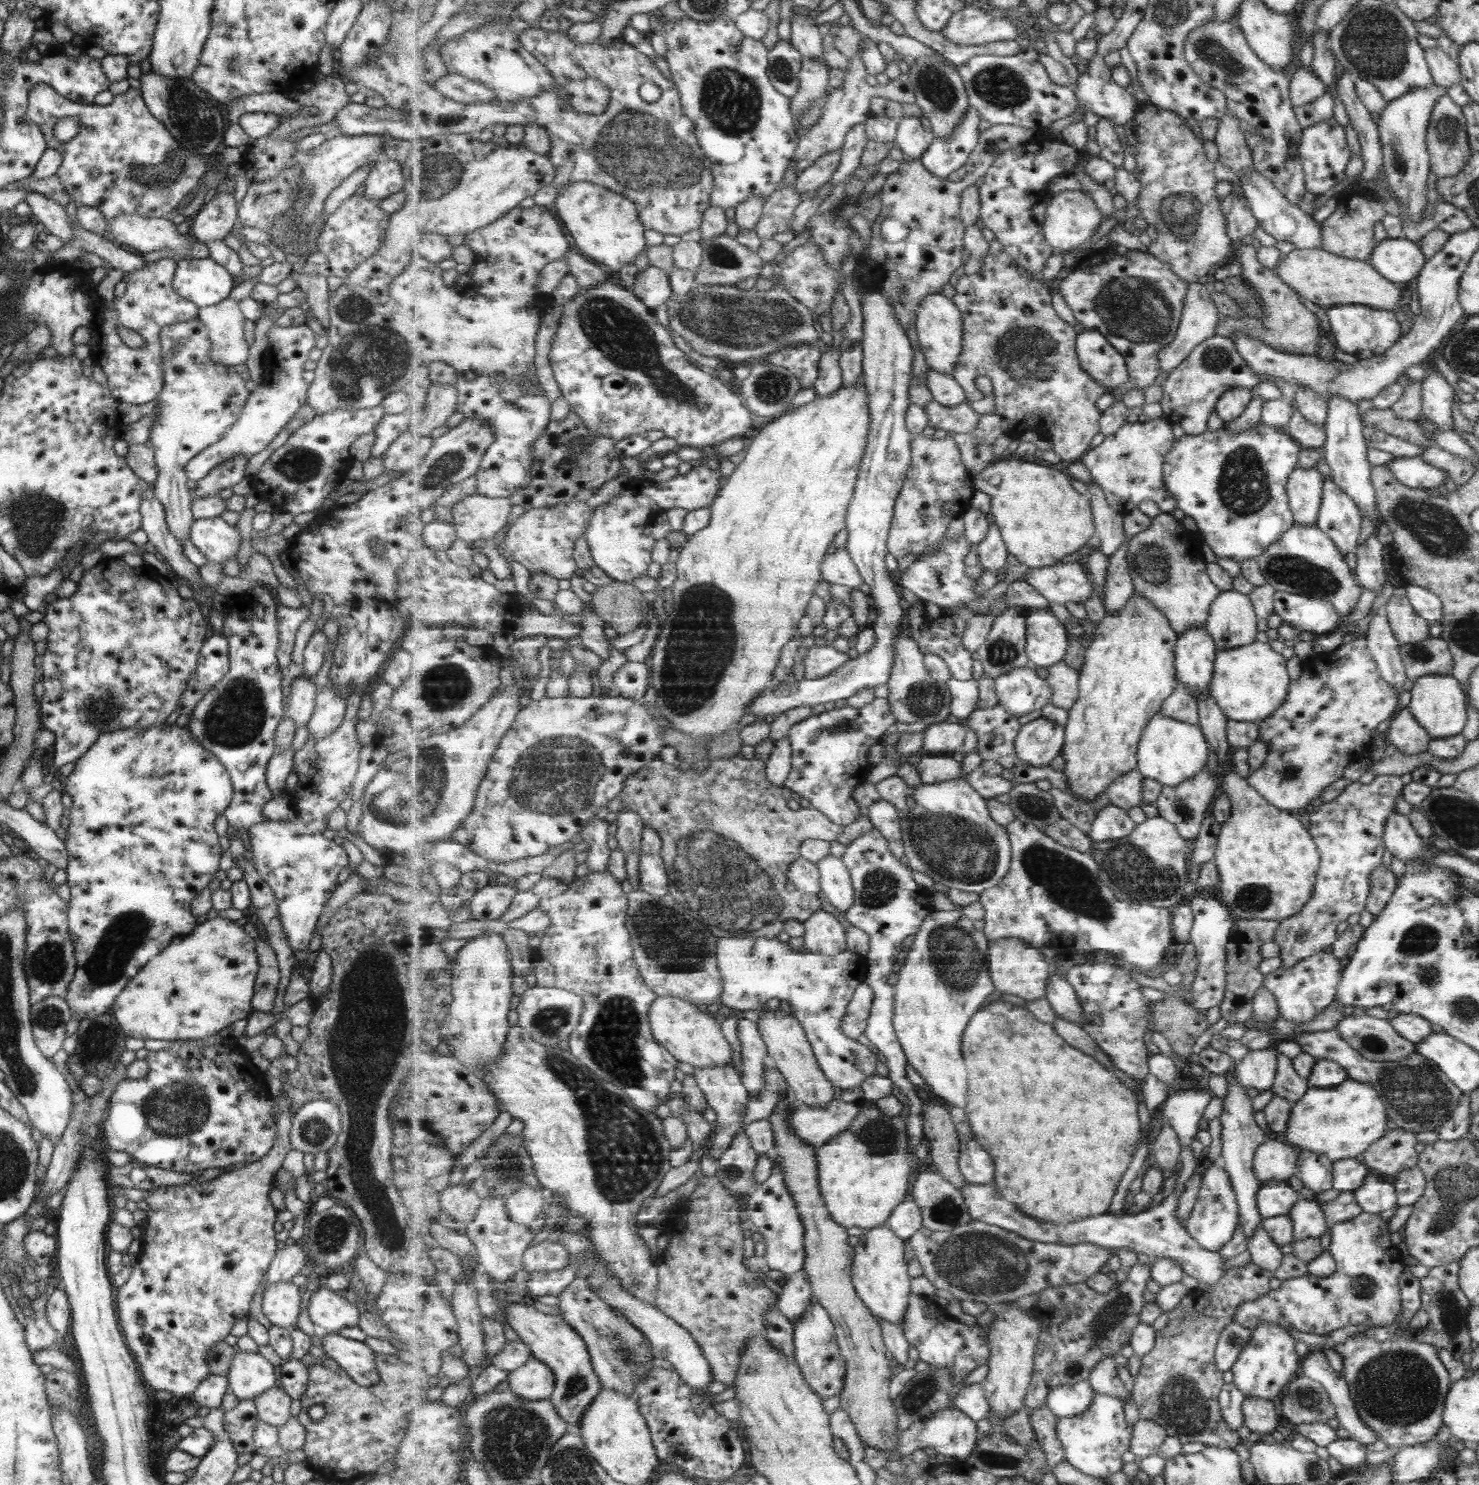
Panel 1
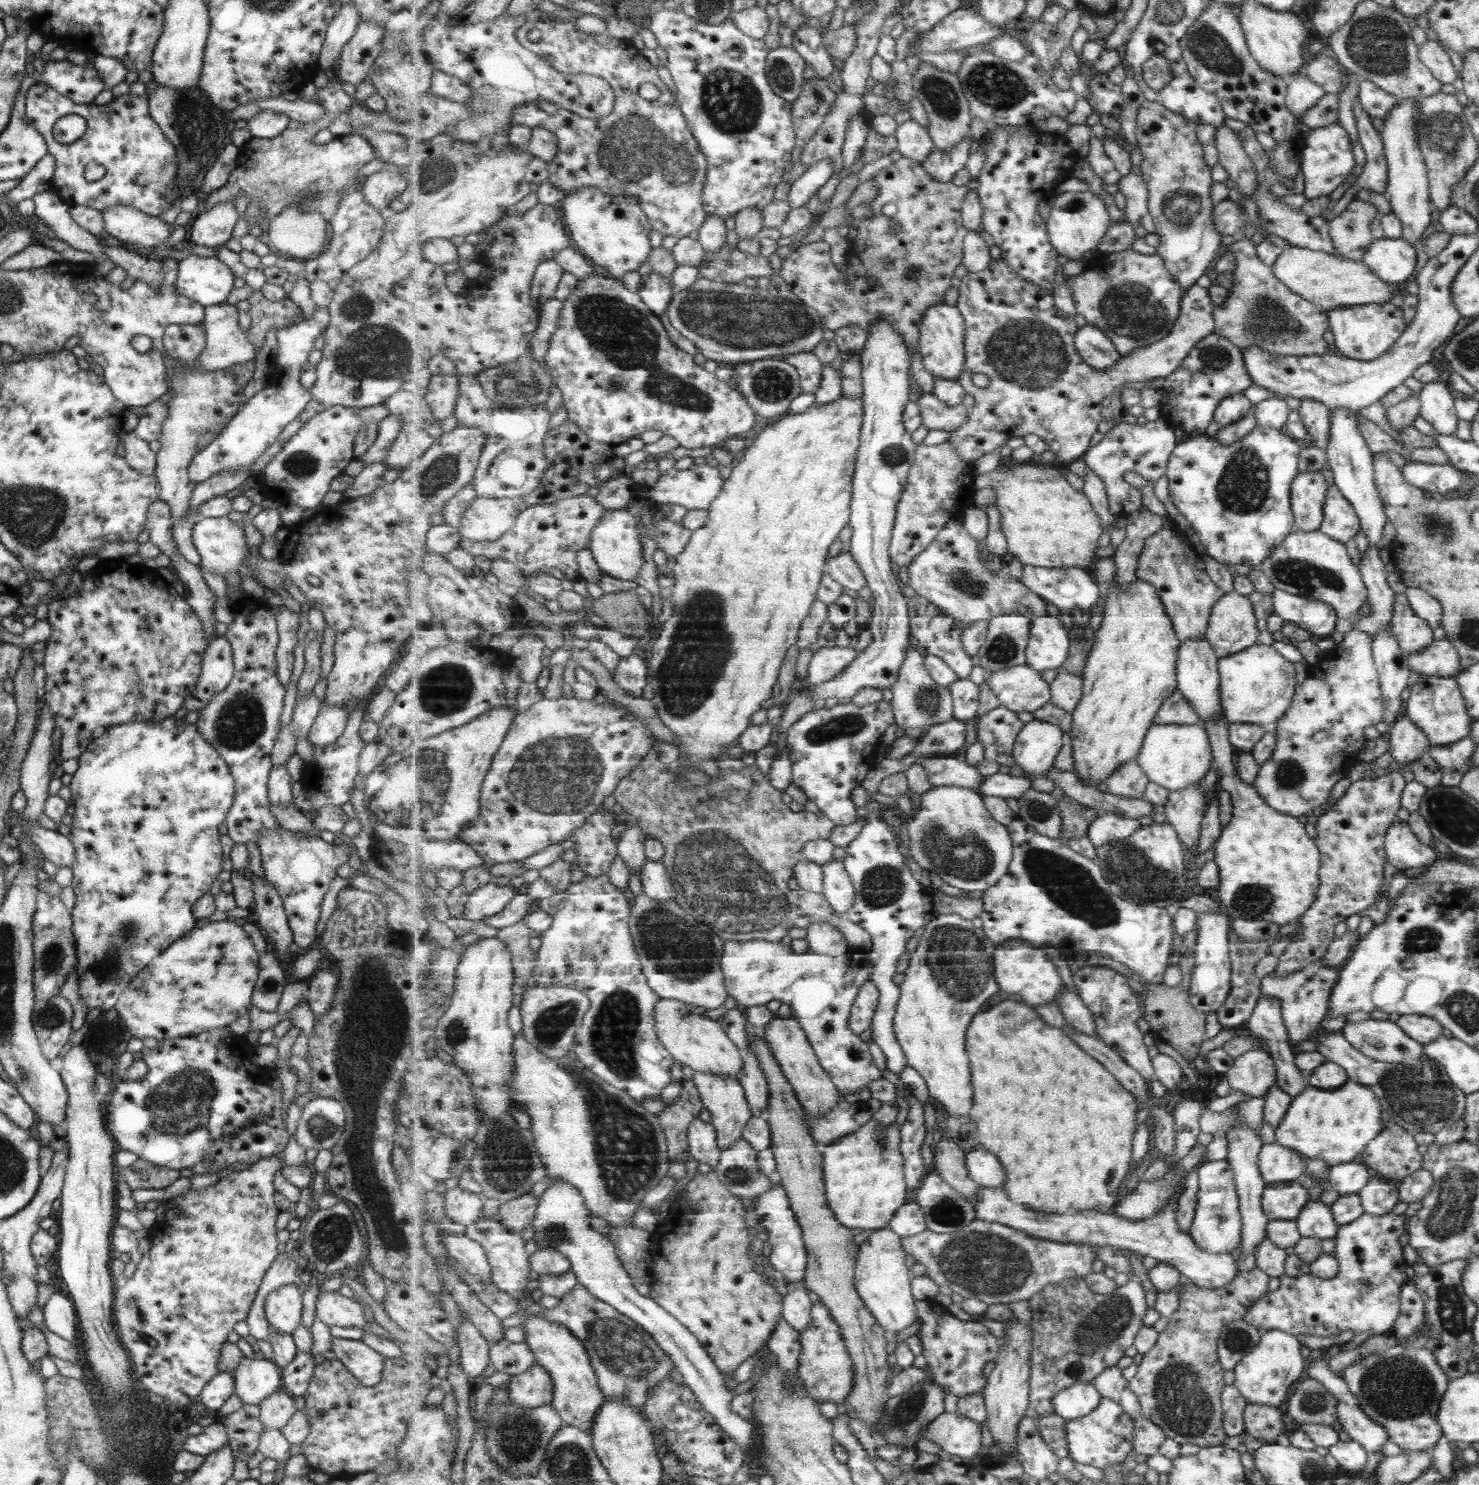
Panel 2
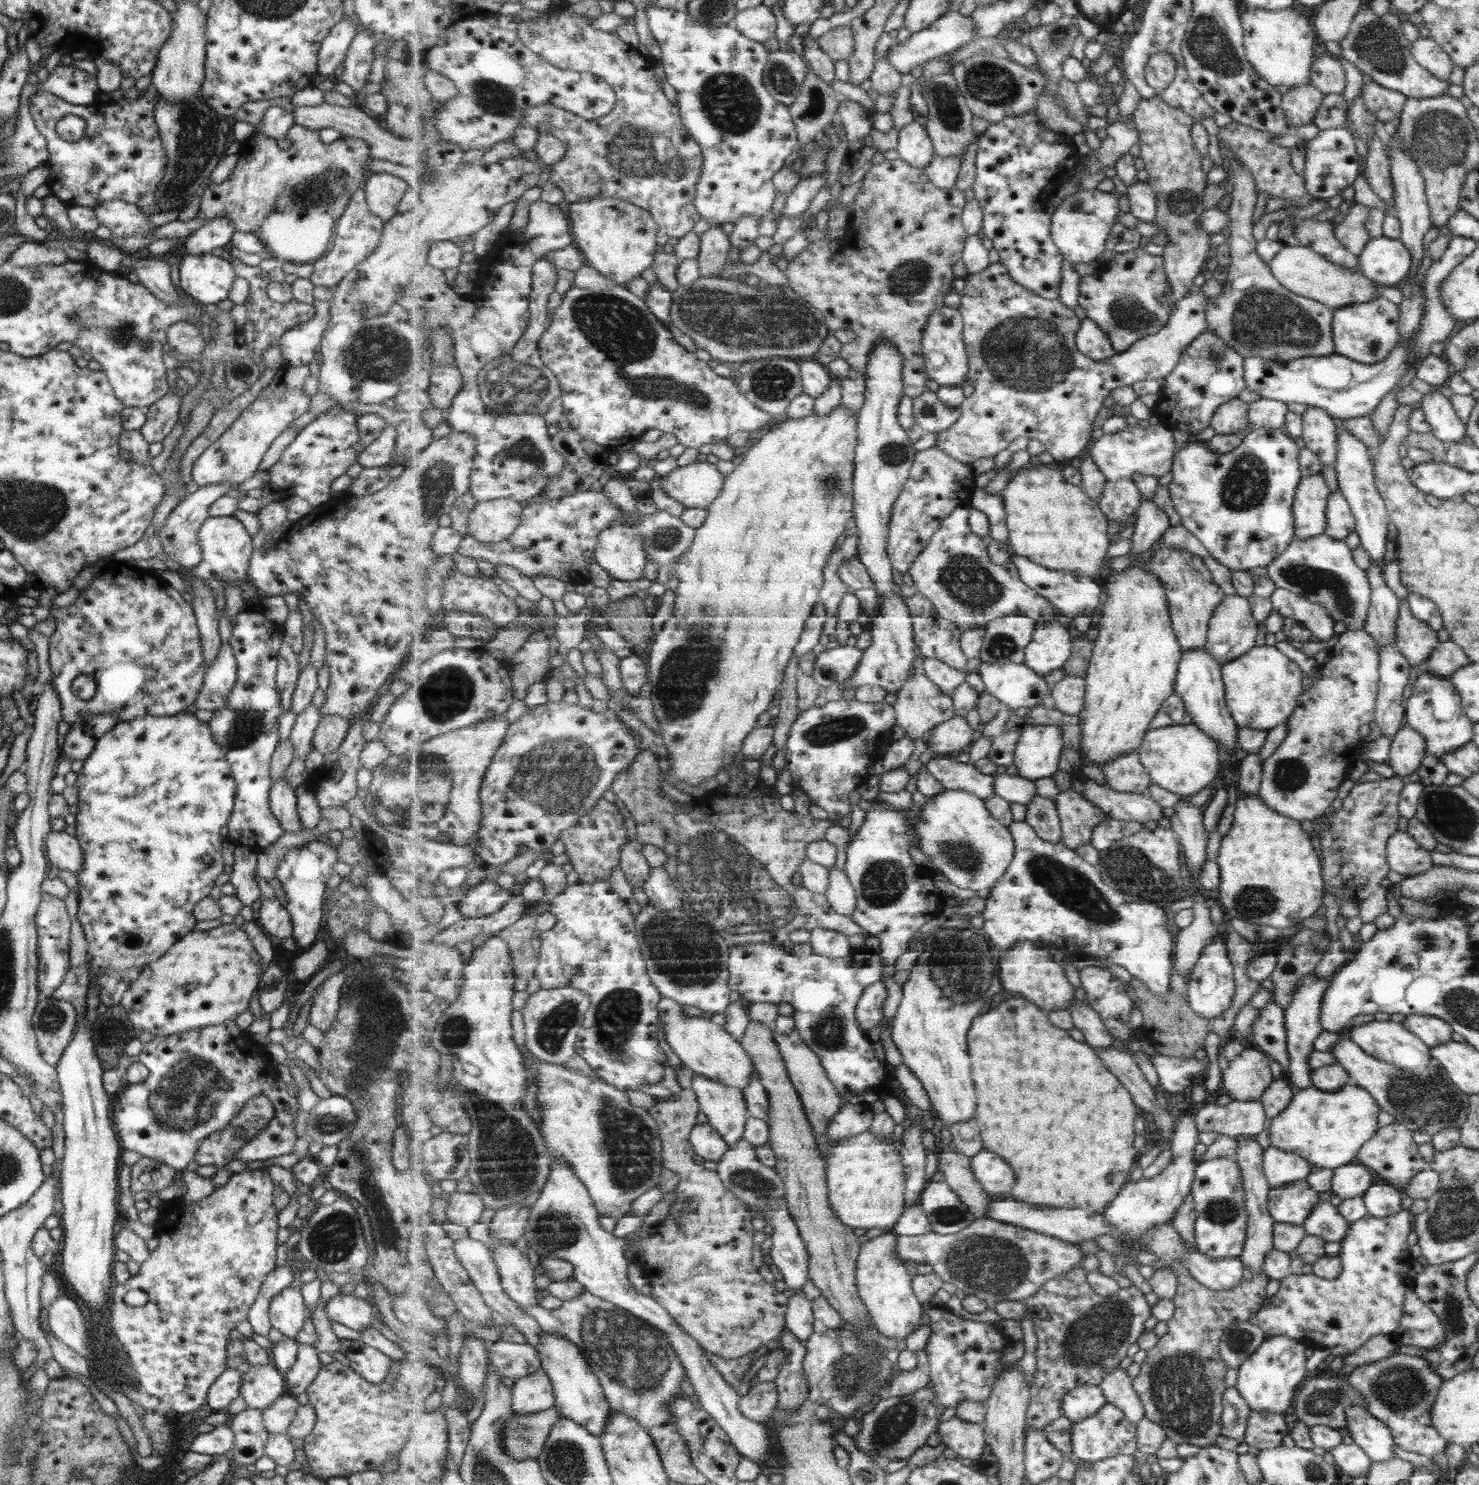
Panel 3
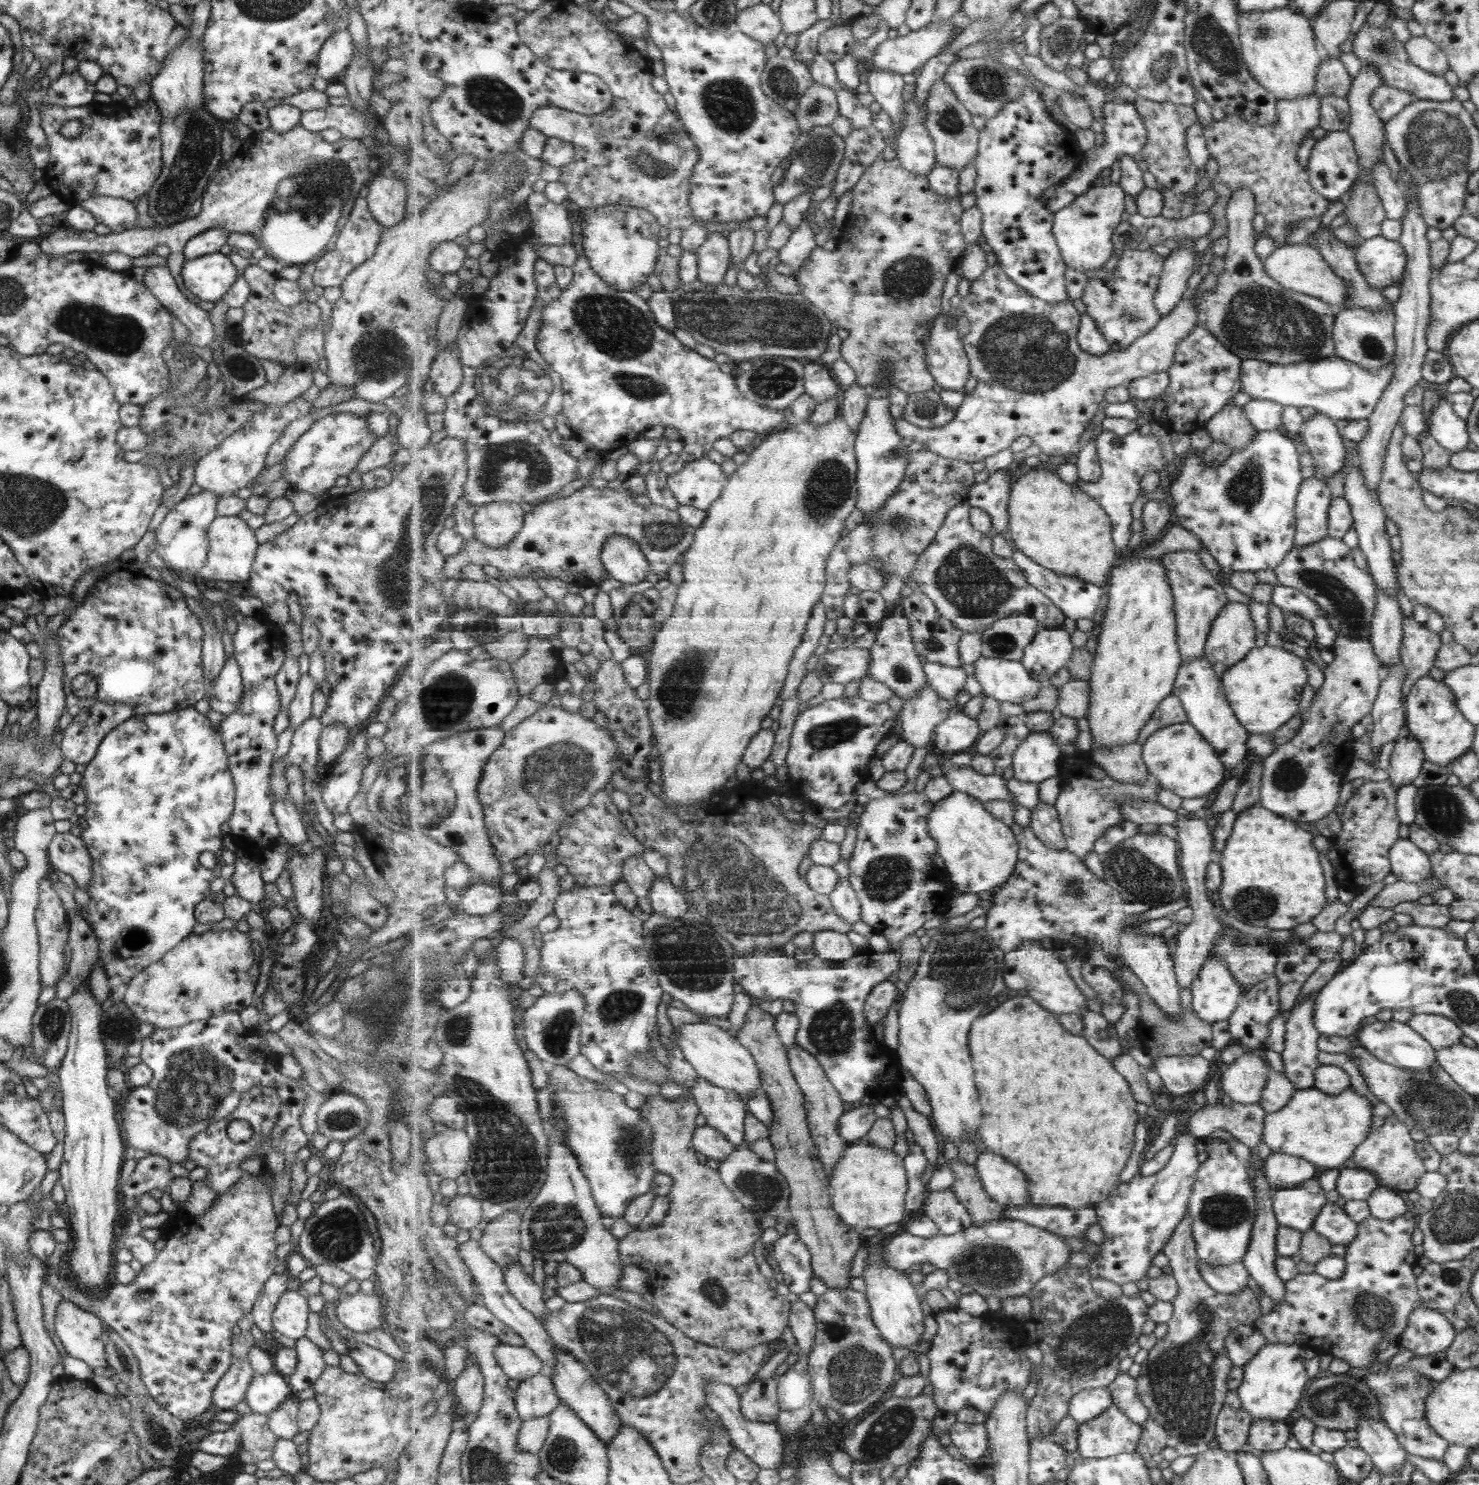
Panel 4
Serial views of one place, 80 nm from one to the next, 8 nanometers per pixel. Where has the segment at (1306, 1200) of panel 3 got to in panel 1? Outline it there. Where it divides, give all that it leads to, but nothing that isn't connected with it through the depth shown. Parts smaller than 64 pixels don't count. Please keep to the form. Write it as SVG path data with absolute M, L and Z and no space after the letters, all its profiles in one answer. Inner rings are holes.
M1260 1181L1261 1188L1257 1190L1256 1206L1261 1219L1273 1216L1289 1216L1289 1208L1297 1202L1298 1192L1293 1191L1287 1181Z

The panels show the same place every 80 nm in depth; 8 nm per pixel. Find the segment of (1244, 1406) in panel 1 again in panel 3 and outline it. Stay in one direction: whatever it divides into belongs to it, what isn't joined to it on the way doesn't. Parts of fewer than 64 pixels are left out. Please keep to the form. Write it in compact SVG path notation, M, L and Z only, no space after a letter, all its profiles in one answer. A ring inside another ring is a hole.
M1250 1410L1242 1440L1260 1451L1279 1446L1281 1438L1287 1434L1284 1416L1274 1412Z

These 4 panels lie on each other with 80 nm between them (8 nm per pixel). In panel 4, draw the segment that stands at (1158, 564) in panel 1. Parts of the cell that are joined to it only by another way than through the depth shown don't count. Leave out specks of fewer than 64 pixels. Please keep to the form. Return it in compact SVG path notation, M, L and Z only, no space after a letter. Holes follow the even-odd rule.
M1190 551L1170 552L1163 555L1160 561L1168 570L1172 591L1175 594L1178 645L1182 659L1184 662L1196 661L1204 656L1207 636L1216 614L1229 600L1224 595L1223 587L1201 562L1199 554L1192 554Z

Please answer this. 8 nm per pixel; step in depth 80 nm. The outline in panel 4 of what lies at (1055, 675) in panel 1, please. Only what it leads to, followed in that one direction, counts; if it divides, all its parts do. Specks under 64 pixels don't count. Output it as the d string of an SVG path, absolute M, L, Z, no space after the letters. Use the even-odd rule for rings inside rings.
M1071 678L1058 688L1058 714L1073 719L1087 719L1090 704L1090 681Z

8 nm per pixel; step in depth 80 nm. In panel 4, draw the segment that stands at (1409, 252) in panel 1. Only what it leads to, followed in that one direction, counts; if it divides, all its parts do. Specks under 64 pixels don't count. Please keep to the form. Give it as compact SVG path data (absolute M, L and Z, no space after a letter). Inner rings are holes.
M1380 235L1362 240L1353 250L1358 272L1373 289L1398 284L1405 267L1405 254L1401 246Z

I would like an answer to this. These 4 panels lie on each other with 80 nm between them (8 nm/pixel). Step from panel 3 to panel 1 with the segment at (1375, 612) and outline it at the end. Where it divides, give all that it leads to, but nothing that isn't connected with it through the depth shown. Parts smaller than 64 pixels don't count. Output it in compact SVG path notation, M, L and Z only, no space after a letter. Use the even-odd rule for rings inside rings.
M1375 533L1356 545L1354 576L1358 584L1367 590L1373 590L1376 595L1381 587L1387 584L1385 570L1383 570L1382 550L1384 547L1375 538Z

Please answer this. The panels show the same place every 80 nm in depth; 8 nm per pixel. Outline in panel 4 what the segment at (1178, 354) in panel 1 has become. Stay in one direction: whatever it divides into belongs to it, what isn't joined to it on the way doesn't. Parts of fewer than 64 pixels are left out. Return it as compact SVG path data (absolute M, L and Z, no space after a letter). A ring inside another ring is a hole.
M998 264L991 266L988 270L985 270L985 274L981 278L970 283L970 293L962 298L959 307L955 310L956 319L957 319L957 328L959 329L959 334L964 344L964 349L968 354L970 362L970 374L971 377L974 377L977 380L976 387L973 391L968 394L966 399L963 401L963 404L957 409L956 417L941 428L921 428L905 418L894 418L896 422L897 430L899 434L902 434L905 438L912 438L917 442L921 442L925 445L925 448L944 456L945 458L950 458L953 460L961 460L963 462L983 462L985 458L1001 452L1001 450L1007 450L1011 448L1011 444L1019 438L1019 436L1028 436L1031 438L1032 442L1039 446L1040 450L1048 456L1069 456L1075 446L1079 444L1083 432L1088 427L1087 424L1090 424L1091 420L1095 418L1097 410L1100 406L1105 404L1106 398L1105 393L1113 387L1118 387L1121 385L1126 385L1127 387L1133 383L1136 379L1149 377L1151 374L1168 372L1175 363L1176 350L1180 345L1180 341L1187 338L1193 330L1196 329L1196 326L1200 322L1198 317L1198 310L1193 308L1193 302L1191 300L1181 300L1177 307L1171 314L1162 317L1159 321L1159 324L1148 332L1138 338L1131 346L1128 346L1127 349L1112 349L1107 354L1103 356L1095 356L1094 354L1089 354L1088 351L1085 351L1081 348L1080 342L1078 341L1078 332L1080 329L1082 315L1077 312L1077 308L1073 306L1071 301L1069 302L1044 302L1041 298L1035 298L1034 295L1029 294L1027 290L1023 290L1016 282L1013 282L1012 279L1009 279L1009 276L1005 274L1003 268Z

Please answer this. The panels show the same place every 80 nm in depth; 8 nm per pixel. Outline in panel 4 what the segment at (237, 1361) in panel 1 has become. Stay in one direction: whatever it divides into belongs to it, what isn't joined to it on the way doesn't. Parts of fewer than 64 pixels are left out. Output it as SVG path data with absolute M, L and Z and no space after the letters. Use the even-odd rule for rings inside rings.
M275 1370L263 1375L254 1372L245 1388L244 1401L251 1411L266 1416L283 1402L289 1392L285 1377Z

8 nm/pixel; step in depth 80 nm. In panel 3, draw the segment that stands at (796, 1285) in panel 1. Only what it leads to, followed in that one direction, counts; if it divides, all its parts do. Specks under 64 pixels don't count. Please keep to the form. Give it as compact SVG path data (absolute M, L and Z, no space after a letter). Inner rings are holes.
M801 1292L790 1297L786 1322L786 1329L806 1344L815 1330L814 1310L812 1301Z

